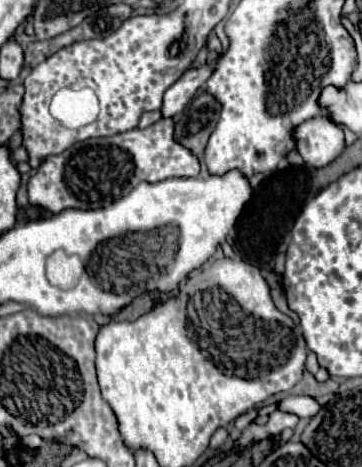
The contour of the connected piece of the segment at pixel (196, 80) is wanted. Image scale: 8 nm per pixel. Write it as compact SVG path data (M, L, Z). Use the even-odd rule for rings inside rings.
M204 64L196 70L188 70L186 74L182 74L182 78L164 92L164 100L162 100L162 108L160 108L162 116L172 118L174 114L182 112L186 108L186 104L192 100L192 96L196 94L196 90L206 82L206 78L210 76L210 70L212 70L212 66Z

